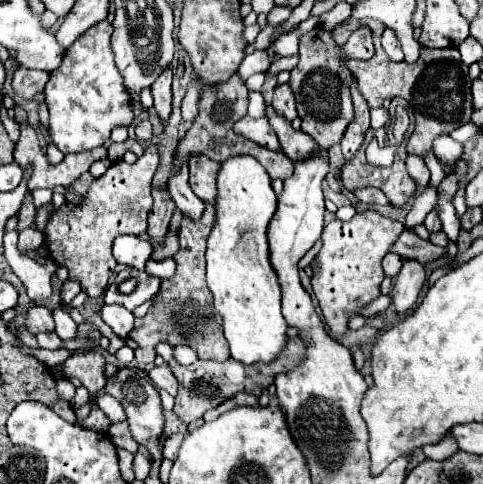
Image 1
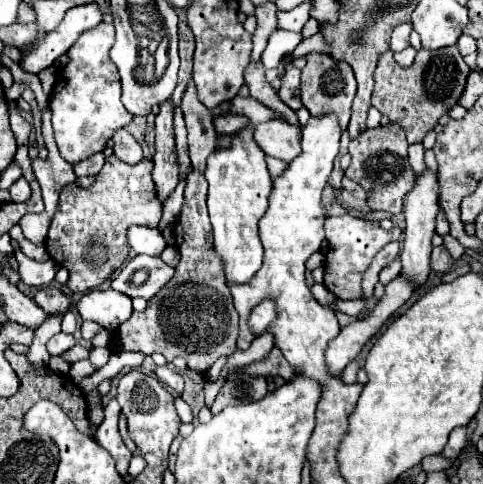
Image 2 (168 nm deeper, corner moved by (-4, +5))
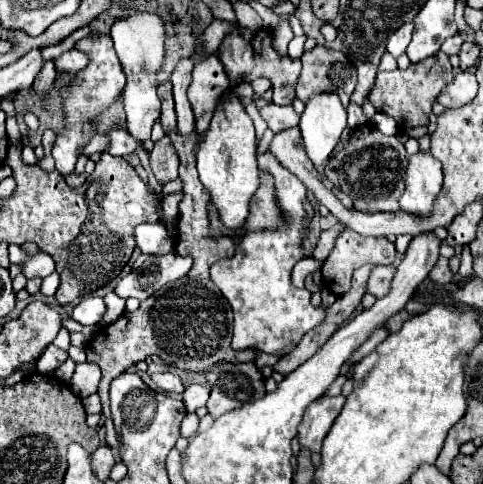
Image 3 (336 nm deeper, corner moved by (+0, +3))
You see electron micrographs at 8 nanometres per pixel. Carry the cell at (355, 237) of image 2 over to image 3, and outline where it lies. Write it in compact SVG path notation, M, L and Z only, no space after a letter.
M346 228L332 254L328 256L328 260L322 264L322 278L324 278L324 288L328 288L332 294L336 296L342 296L344 292L350 290L350 280L352 280L352 272L364 264L374 264L374 266L390 266L394 264L394 258L396 258L396 248L392 242L388 242L386 238L366 238L366 236L360 236L358 232L352 232L350 228Z

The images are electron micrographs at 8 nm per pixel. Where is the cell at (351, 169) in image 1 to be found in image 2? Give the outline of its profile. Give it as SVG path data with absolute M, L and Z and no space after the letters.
M378 126L367 129L360 138L350 142L352 162L346 170L350 180L356 180L368 192L368 206L372 210L384 210L390 214L400 214L404 208L404 196L414 188L416 176L408 164L408 142L404 128L393 126Z

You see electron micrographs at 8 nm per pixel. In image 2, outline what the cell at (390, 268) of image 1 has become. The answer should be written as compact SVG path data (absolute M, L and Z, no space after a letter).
M396 258L394 262L390 262L382 272L380 272L380 282L382 284L388 284L388 282L392 282L394 278L396 278L396 274L400 274L400 260Z

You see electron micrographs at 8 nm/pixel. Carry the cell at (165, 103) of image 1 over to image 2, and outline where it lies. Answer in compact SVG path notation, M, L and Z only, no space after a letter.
M168 98L160 104L160 112L156 116L156 154L152 160L154 162L152 178L156 184L156 196L160 202L166 202L166 198L174 192L174 188L180 182L172 118L174 118L174 104L172 104L172 98Z

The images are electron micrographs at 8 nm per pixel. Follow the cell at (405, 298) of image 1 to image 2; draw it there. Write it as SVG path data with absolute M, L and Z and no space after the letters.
M426 170L422 176L416 178L416 186L404 198L406 228L404 228L404 246L400 252L400 260L402 260L402 276L414 288L420 288L430 274L430 252L432 252L432 236L434 236L434 218L438 212L438 190L440 188L436 180L436 172Z

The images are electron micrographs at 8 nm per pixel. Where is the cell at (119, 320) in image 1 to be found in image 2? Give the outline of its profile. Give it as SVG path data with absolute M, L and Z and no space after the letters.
M92 290L78 302L78 314L112 330L132 316L132 300L116 290Z

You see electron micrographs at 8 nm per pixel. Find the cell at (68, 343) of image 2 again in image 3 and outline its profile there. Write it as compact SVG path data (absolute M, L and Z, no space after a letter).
M50 344L44 352L42 352L42 356L40 356L40 360L36 362L36 370L40 372L40 374L54 374L54 370L64 362L68 358L68 352L64 352L64 350L60 350L60 348L56 348L54 344Z

